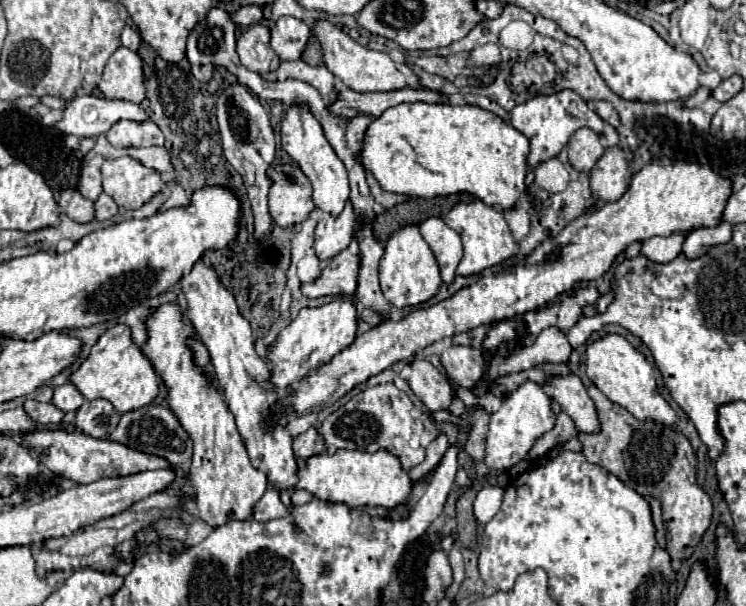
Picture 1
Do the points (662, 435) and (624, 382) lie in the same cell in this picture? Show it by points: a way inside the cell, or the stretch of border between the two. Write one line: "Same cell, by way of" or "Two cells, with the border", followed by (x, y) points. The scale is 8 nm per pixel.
Two cells, with the border (593, 384), (612, 403), (617, 403), (620, 407), (624, 407), (636, 419), (653, 419), (664, 425), (675, 426)

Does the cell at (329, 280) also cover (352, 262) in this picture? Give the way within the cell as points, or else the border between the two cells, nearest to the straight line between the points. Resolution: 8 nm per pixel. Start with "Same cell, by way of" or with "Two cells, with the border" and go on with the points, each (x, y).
Same cell, by way of (340, 274)

